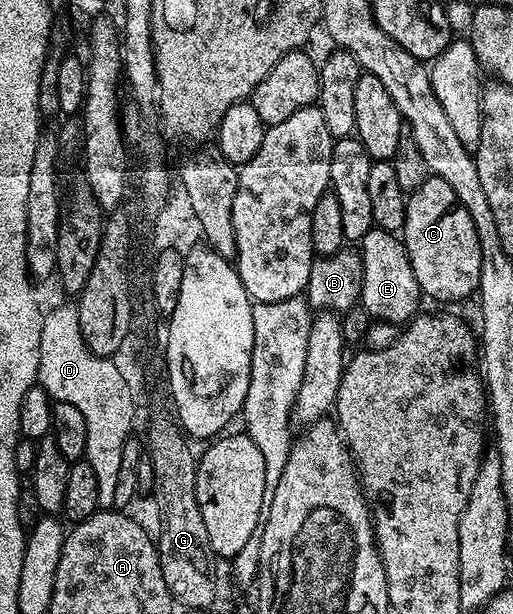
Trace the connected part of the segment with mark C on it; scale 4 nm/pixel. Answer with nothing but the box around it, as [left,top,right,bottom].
[401,175,481,301]

